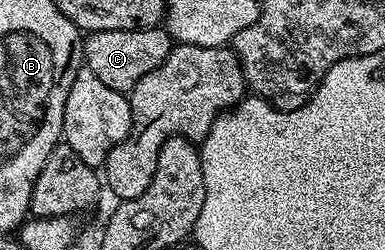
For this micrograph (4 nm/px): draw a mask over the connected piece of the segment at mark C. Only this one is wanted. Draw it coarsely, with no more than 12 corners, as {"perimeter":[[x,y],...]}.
{"perimeter":[[165,29],[85,35],[85,69],[129,92],[172,49]]}

